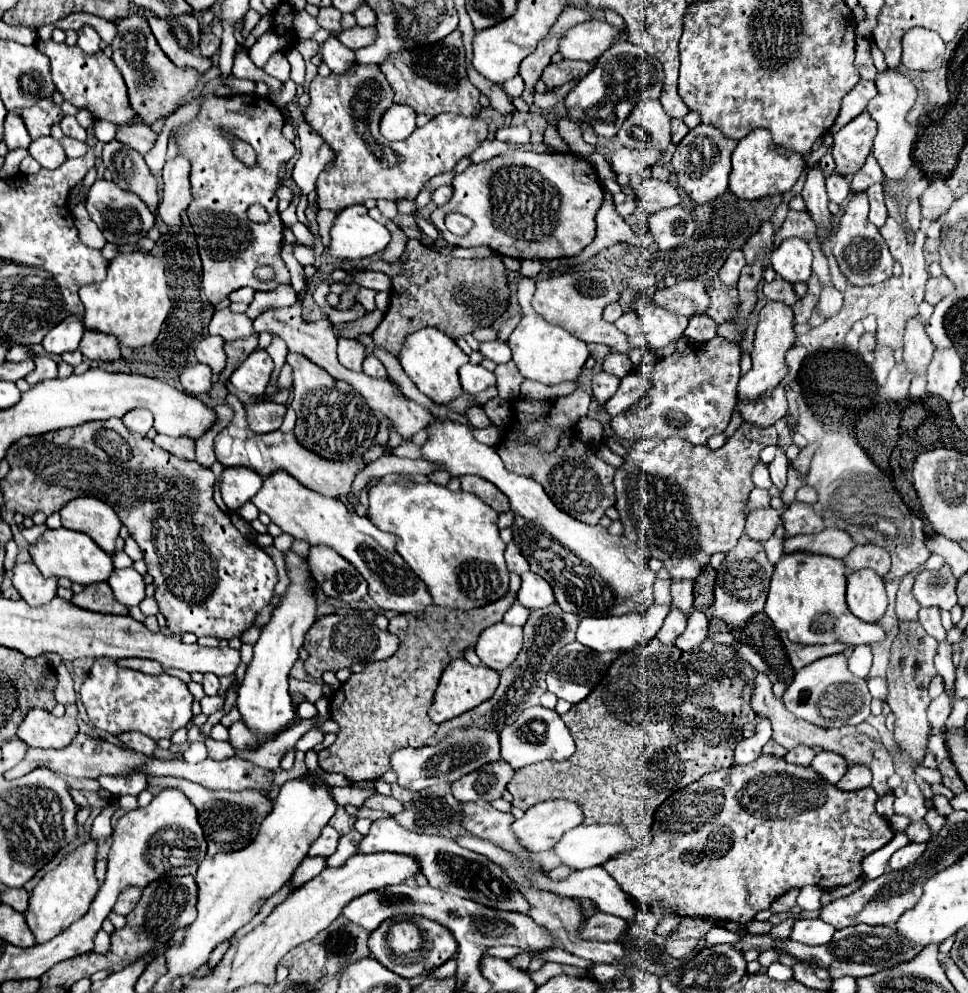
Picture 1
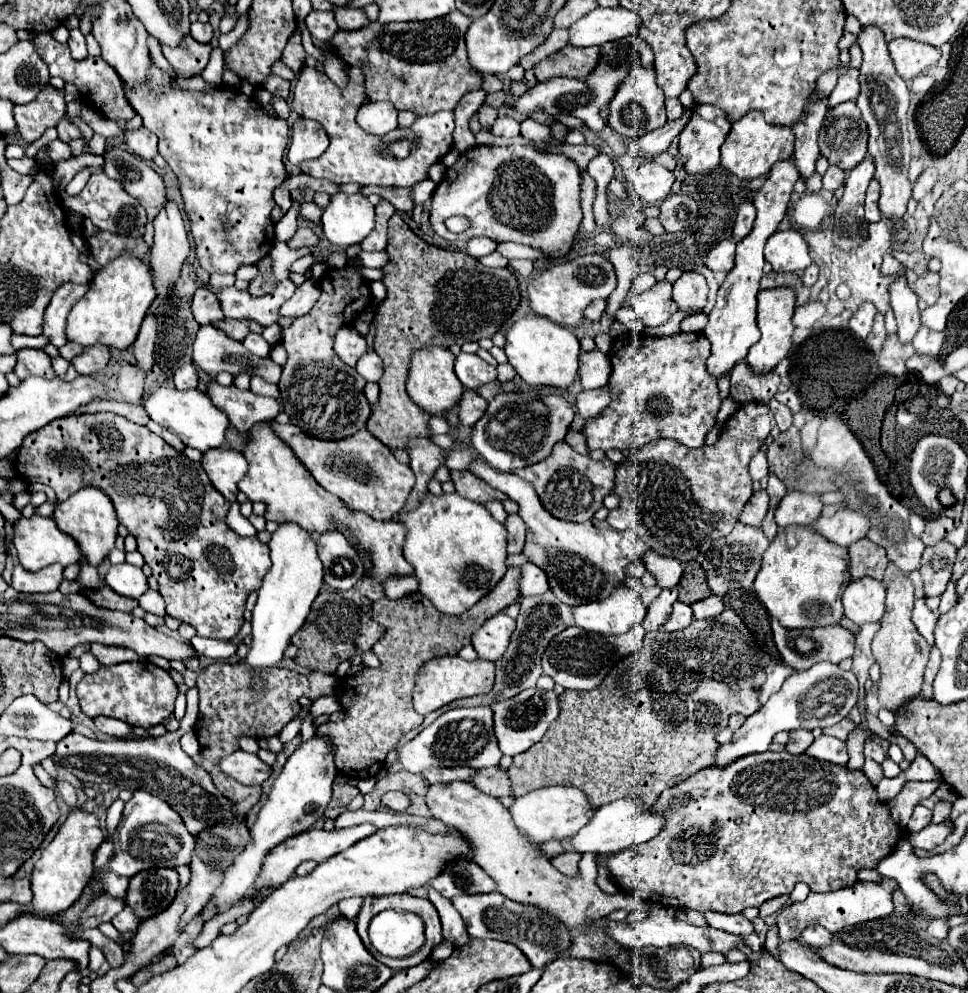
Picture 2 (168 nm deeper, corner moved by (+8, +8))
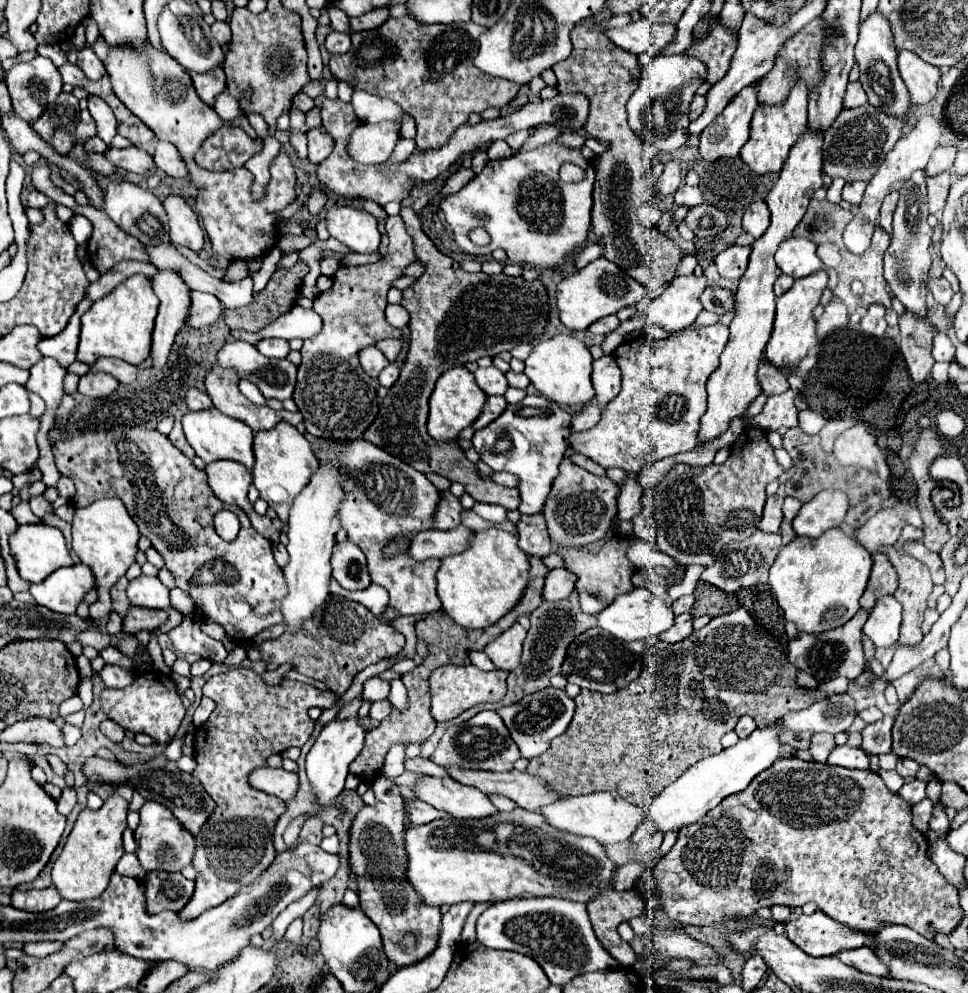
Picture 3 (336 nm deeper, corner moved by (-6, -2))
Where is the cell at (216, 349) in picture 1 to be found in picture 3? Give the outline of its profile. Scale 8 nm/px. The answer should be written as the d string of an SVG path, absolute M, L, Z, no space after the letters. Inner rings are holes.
M228 340L222 350L218 352L218 360L216 360L218 366L222 368L234 368L238 372L240 378L246 378L250 380L252 384L258 386L258 390L262 392L262 396L268 400L268 398L276 398L276 400L286 400L286 398L292 398L294 394L294 386L296 386L296 366L282 358L282 360L276 360L276 358L266 358L262 356L252 344L248 342L236 342L236 340Z

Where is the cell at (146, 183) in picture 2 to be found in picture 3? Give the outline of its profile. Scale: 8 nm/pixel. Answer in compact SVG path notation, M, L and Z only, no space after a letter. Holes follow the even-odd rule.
M168 196L164 200L164 208L170 216L172 244L182 244L194 252L200 252L204 246L204 230L200 228L194 210L178 196Z

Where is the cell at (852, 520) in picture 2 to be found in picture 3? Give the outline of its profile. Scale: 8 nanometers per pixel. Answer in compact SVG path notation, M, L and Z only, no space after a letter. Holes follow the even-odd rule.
M898 502L894 508L880 510L878 514L874 514L862 528L856 530L856 538L870 552L878 552L882 546L896 544L896 540L900 538L900 530L906 524L920 528L922 518L914 506Z

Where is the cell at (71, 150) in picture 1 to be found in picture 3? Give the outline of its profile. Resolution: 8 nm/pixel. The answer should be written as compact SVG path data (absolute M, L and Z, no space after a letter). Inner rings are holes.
M128 146L122 150L110 150L106 154L106 158L110 158L118 168L134 172L134 174L146 174L146 172L156 170L152 156L138 146Z

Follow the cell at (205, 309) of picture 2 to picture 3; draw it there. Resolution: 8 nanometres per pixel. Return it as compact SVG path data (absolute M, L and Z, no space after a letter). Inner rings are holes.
M190 290L190 308L188 308L188 318L186 322L192 328L202 328L208 324L214 324L222 316L222 306L216 296Z

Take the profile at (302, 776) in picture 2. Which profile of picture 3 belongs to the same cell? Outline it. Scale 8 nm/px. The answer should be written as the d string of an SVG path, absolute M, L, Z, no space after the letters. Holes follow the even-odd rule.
M352 716L352 718L346 718L346 720L336 718L320 730L314 746L310 748L310 752L306 756L308 780L314 786L314 792L318 796L320 806L328 806L344 790L348 766L360 754L360 750L364 746L364 734L366 734L366 728L360 724L360 716Z

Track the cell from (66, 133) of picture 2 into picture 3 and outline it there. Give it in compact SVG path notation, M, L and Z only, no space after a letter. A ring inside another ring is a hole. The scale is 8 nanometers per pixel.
M92 136L92 138L88 138L88 140L86 140L86 144L84 144L84 150L87 153L103 154L106 149L107 145L104 144L104 142L102 142L98 136Z

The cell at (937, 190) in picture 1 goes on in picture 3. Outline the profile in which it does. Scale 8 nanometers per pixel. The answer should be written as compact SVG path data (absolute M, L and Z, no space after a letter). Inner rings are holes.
M942 172L936 176L930 176L926 180L928 186L928 204L930 204L930 212L938 212L944 208L946 196L948 196L948 188L950 188L950 174Z

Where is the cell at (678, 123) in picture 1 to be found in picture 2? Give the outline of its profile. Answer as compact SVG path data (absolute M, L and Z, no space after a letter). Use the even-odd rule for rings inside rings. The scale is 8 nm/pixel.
M678 98L666 100L666 114L668 114L668 120L678 120L684 114L684 108Z

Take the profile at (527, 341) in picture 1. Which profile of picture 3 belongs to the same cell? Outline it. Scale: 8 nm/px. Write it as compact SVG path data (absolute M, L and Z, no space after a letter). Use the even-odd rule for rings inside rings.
M558 334L550 340L538 342L532 350L532 354L524 360L526 370L524 374L530 378L530 382L536 386L536 390L546 396L552 402L558 404L584 404L594 398L594 388L592 388L592 354L588 352L586 344L574 336L568 334Z

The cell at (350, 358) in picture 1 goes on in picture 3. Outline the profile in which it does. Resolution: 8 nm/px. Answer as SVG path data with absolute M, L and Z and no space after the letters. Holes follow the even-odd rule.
M370 346L360 352L360 364L370 378L376 378L388 366L388 360L376 346Z

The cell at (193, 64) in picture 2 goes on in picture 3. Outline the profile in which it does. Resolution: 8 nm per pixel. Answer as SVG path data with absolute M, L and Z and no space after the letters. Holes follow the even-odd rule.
M216 66L214 70L210 70L206 74L190 72L190 76L192 76L194 88L196 88L200 100L206 102L208 106L214 106L216 96L226 90L226 76L222 72L222 66Z

